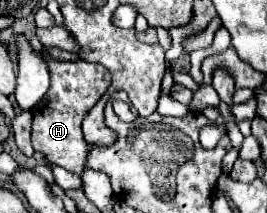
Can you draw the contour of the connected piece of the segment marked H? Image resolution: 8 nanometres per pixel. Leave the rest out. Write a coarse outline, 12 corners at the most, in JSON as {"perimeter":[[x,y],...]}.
{"perimeter":[[44,58],[52,85],[34,115],[32,147],[80,177],[80,123],[108,91],[102,65]]}

